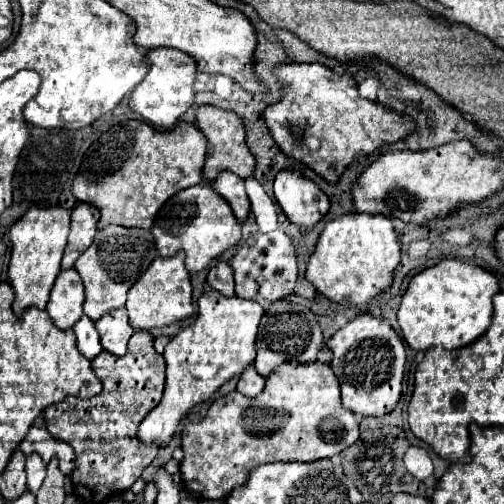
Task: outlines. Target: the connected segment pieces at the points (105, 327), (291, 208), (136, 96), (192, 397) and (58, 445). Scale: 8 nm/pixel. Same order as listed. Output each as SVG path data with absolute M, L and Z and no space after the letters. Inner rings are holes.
M117 309L113 313L107 313L95 323L99 335L101 335L101 345L105 351L113 355L125 355L127 351L127 341L133 335L133 327L127 321L127 309Z
M295 169L279 171L273 187L279 207L285 211L289 221L297 225L309 229L329 211L327 195Z
M161 47L153 49L145 55L145 63L149 73L145 79L133 89L129 97L131 111L139 113L147 123L169 129L173 123L187 111L189 105L193 105L193 83L195 83L195 61L193 57L185 55L183 51Z
M205 291L197 301L197 317L189 327L183 327L165 347L167 385L161 403L139 425L139 439L143 443L165 445L177 431L181 417L201 401L207 401L215 389L231 377L241 375L255 359L257 327L263 317L263 307L257 301L223 297L219 291Z
M31 427L25 439L19 443L19 449L29 455L29 453L39 453L41 459L47 463L49 459L57 457L61 461L61 473L71 475L75 471L75 451L71 445L63 441L55 441L47 429Z

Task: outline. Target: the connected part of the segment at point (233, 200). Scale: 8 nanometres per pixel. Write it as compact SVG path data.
M221 171L215 179L203 179L203 185L205 187L211 187L215 193L219 193L227 203L229 207L233 209L235 217L239 221L245 221L247 215L249 215L249 197L245 193L245 187L243 187L243 179L231 171Z

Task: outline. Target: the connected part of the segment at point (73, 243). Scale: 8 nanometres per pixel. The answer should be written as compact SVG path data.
M77 203L71 213L71 233L69 243L65 247L63 255L63 267L73 267L77 257L91 245L95 233L97 233L97 221L99 221L99 209L89 203Z

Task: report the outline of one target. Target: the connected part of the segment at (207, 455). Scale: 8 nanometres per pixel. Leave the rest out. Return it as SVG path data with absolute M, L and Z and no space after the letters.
M285 363L279 365L267 379L257 397L245 397L237 391L217 399L203 421L189 423L181 431L183 461L179 465L183 487L199 501L225 501L229 493L243 485L253 469L263 463L311 463L339 455L353 445L359 435L359 421L351 409L341 405L339 385L333 369L327 363Z

